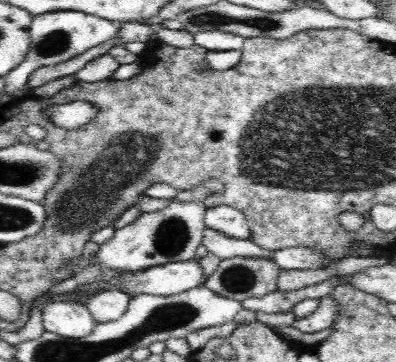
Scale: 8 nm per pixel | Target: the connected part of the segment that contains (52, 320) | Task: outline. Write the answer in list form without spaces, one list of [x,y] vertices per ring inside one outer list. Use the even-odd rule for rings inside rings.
[[[54,301],[43,307],[42,320],[46,331],[66,337],[88,336],[96,328],[96,319],[85,304]]]

